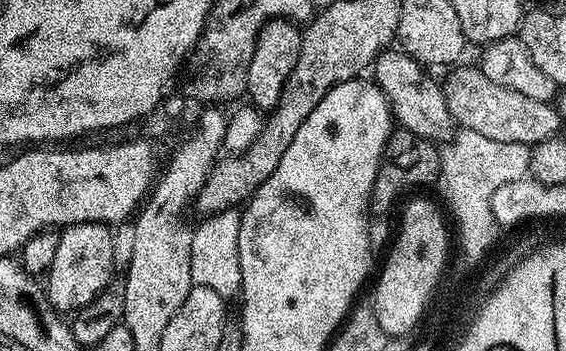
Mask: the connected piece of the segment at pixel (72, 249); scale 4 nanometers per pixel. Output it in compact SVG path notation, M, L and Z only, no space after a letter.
M76 222L74 226L66 227L59 234L57 252L53 256L51 269L45 275L45 298L56 311L74 312L80 310L82 306L88 306L98 294L103 293L112 285L111 273L115 270L115 242L111 239L111 234L106 225L101 222Z

